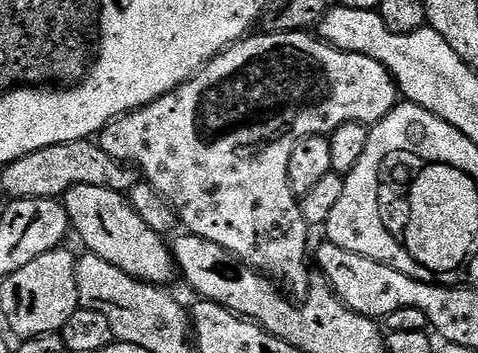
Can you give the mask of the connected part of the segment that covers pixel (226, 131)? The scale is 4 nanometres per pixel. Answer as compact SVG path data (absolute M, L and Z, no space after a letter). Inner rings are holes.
M265 32L260 34L261 36L257 35L250 34L243 40L236 40L214 60L204 64L190 80L183 82L175 90L155 98L155 102L137 108L134 112L127 112L124 116L116 116L99 133L99 143L107 155L136 169L143 177L144 183L152 186L167 203L173 205L180 227L188 235L207 238L207 242L223 246L223 250L227 250L248 268L264 272L270 280L279 285L282 292L293 298L303 298L309 292L311 283L309 268L304 260L305 251L309 248L311 225L303 218L299 197L291 190L287 178L287 162L291 162L291 150L295 150L295 146L303 138L329 136L347 122L359 122L370 126L379 123L389 111L397 107L399 89L393 75L382 64L375 62L375 58L367 58L367 54L351 54L333 48L309 32Z

